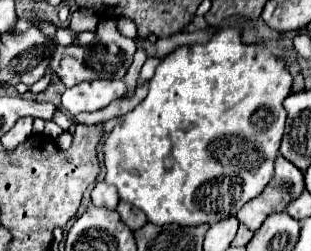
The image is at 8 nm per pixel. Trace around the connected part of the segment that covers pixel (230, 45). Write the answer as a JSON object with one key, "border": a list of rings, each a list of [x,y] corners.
{"border":[[[239,23],[219,29],[209,43],[177,47],[173,53],[169,53],[159,63],[159,67],[157,67],[157,71],[155,71],[155,75],[149,83],[147,97],[131,113],[123,115],[121,121],[115,125],[115,129],[109,133],[105,147],[103,147],[105,169],[107,169],[105,181],[109,185],[115,185],[117,191],[119,191],[119,197],[123,201],[139,207],[147,215],[147,219],[155,225],[179,223],[179,225],[195,227],[195,225],[201,225],[201,223],[217,223],[217,221],[223,221],[223,219],[237,215],[241,211],[241,207],[247,201],[251,201],[253,197],[257,197],[273,177],[273,163],[275,163],[275,157],[277,157],[277,151],[279,151],[279,143],[281,143],[285,119],[287,119],[283,99],[291,93],[291,83],[293,83],[293,77],[279,57],[267,57],[263,47],[247,45],[247,43],[241,41],[241,26]]]}

